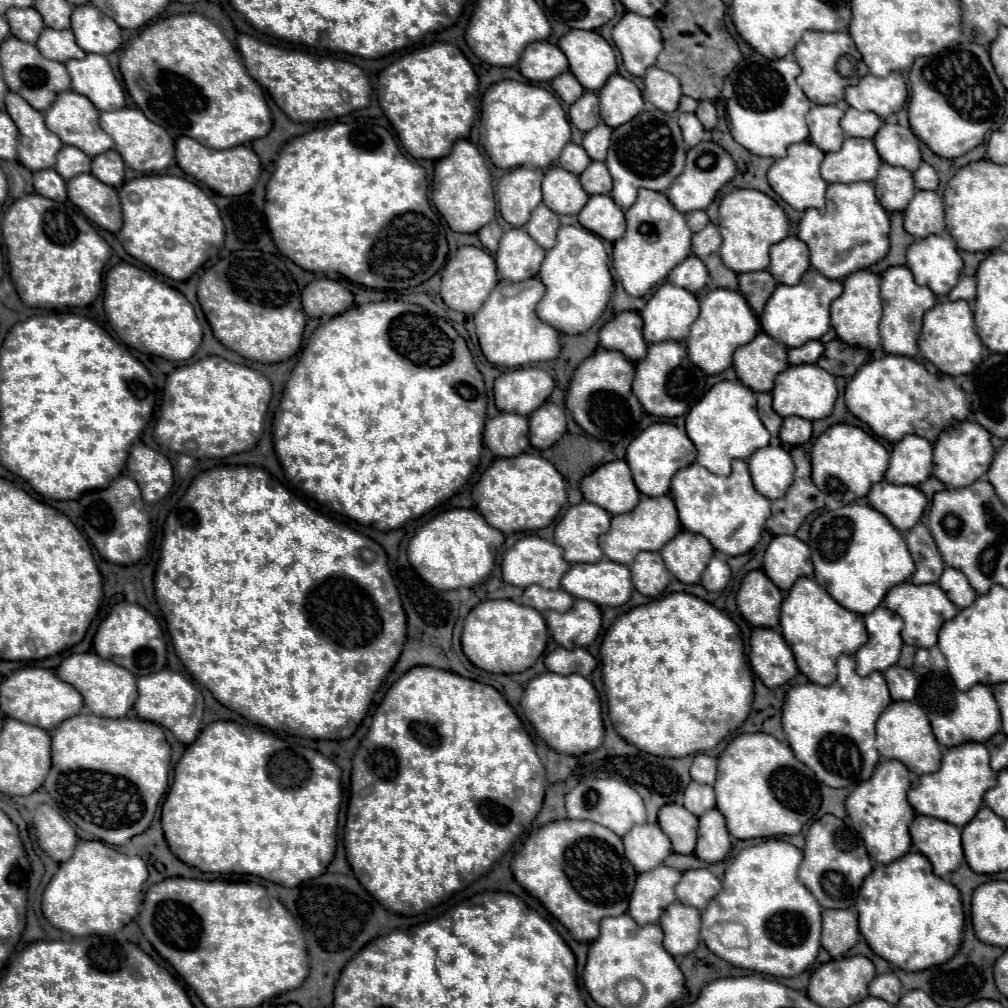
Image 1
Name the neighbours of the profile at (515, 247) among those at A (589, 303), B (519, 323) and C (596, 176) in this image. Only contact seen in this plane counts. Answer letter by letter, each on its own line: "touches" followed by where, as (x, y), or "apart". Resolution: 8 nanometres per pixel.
A: touches (541, 262)
B: touches (517, 281)
C: apart

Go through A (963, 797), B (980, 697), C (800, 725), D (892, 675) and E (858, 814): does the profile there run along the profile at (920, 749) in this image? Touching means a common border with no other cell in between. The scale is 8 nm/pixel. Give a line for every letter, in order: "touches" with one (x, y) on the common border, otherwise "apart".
A: touches (934, 771)
B: touches (929, 723)
C: touches (875, 731)
D: touches (903, 700)
E: touches (899, 761)

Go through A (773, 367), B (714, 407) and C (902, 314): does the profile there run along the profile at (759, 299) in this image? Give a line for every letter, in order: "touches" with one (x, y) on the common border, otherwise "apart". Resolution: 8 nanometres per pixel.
A: apart
B: apart
C: apart

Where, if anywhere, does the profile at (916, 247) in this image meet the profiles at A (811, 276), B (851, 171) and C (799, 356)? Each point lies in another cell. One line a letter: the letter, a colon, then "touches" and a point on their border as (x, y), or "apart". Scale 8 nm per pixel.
A: apart
B: apart
C: apart

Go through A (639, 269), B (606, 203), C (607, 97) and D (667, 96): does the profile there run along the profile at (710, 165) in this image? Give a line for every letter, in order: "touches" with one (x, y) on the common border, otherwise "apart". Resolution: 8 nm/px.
A: touches (673, 204)
B: apart
C: apart
D: apart

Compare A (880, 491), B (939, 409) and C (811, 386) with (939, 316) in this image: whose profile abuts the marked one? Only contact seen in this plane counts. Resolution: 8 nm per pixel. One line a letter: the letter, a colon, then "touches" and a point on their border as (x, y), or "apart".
A: apart
B: touches (949, 375)
C: apart

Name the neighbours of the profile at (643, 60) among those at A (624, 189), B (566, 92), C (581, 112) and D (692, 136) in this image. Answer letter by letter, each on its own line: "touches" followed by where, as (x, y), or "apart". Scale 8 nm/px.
A: apart
B: apart
C: apart
D: apart

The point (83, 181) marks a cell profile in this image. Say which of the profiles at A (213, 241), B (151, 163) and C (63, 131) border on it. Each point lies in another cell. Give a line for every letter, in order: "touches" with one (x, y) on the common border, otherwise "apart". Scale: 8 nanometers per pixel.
A: touches (120, 210)
B: apart
C: apart

